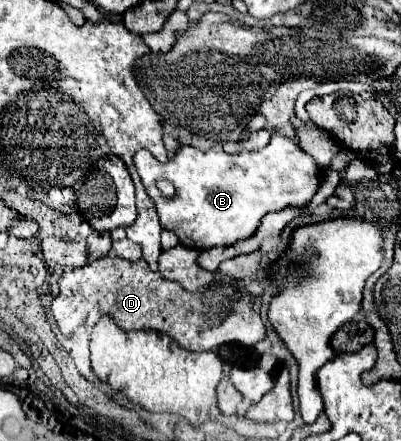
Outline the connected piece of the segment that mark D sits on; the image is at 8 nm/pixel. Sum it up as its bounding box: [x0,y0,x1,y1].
[51,258,265,352]

